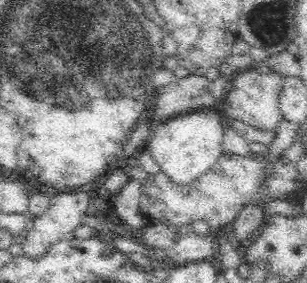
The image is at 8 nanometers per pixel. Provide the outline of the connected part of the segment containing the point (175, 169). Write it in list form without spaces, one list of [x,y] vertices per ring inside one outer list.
[[[204,106],[155,125],[146,147],[160,171],[174,185],[188,185],[208,172],[223,156],[222,140],[226,126],[224,115],[218,107]]]

